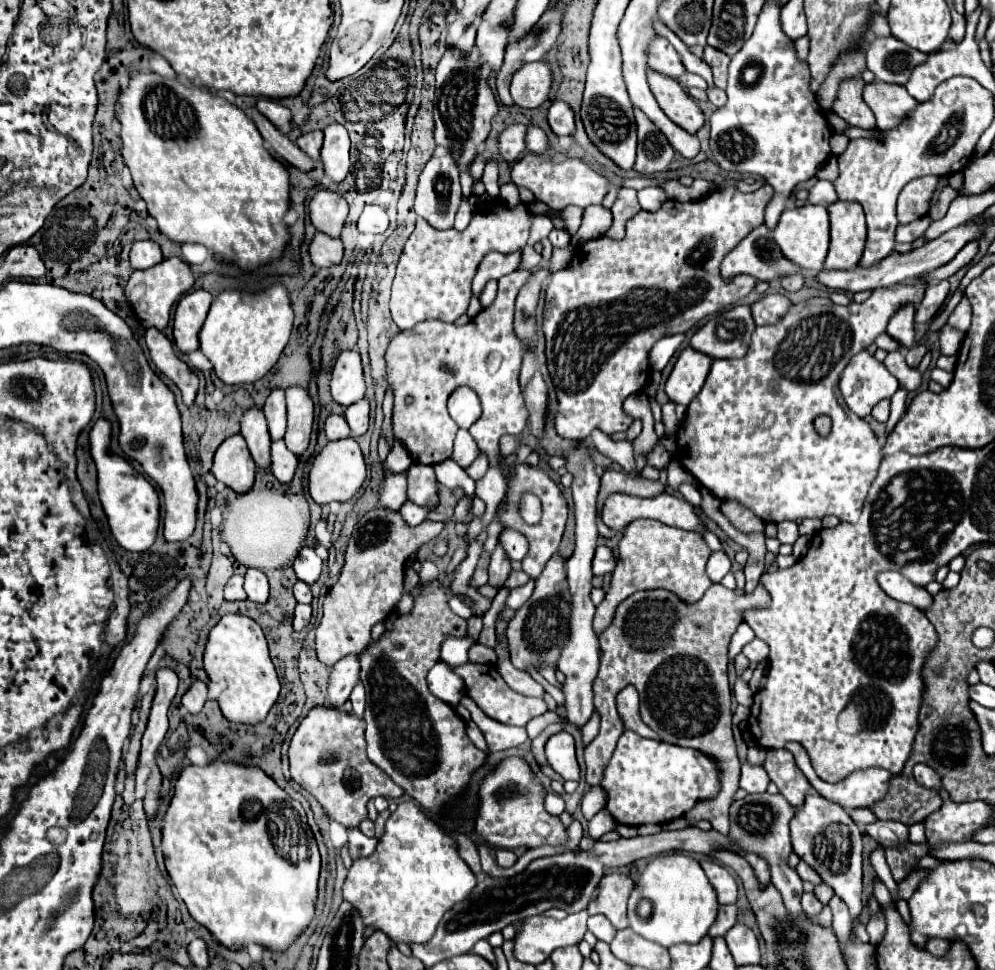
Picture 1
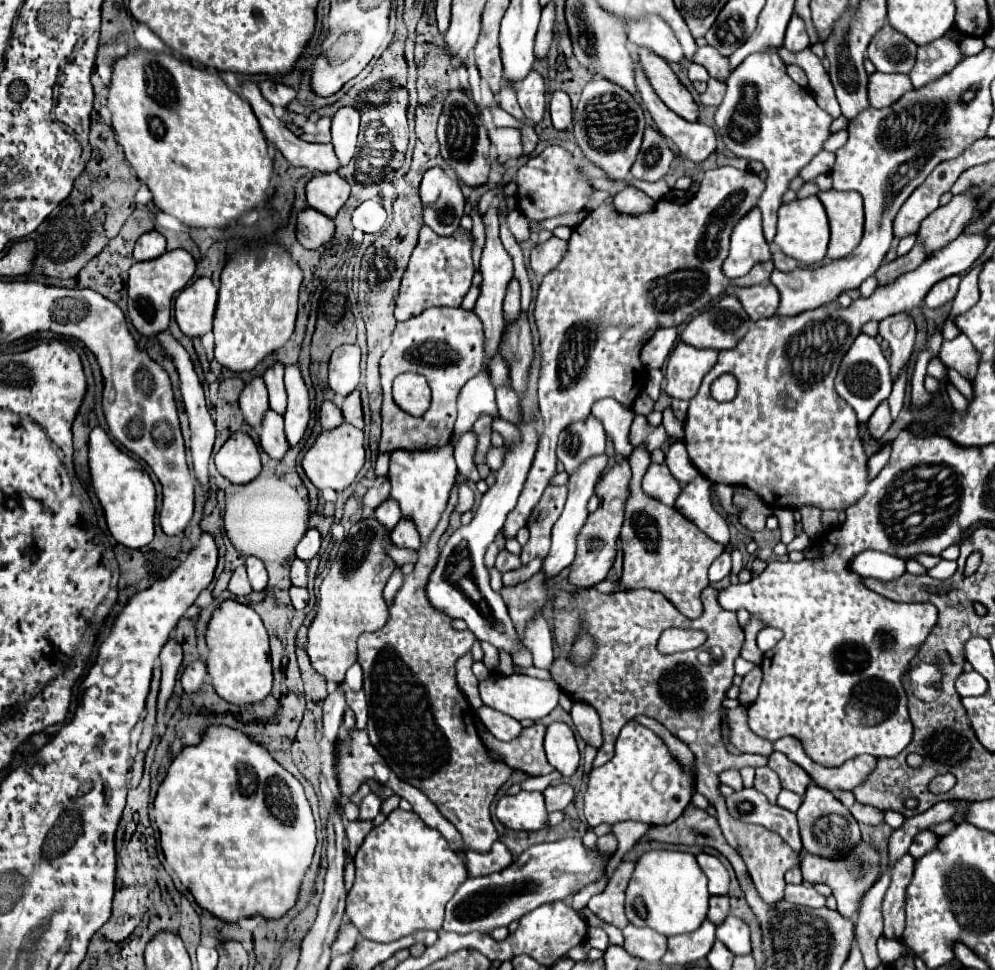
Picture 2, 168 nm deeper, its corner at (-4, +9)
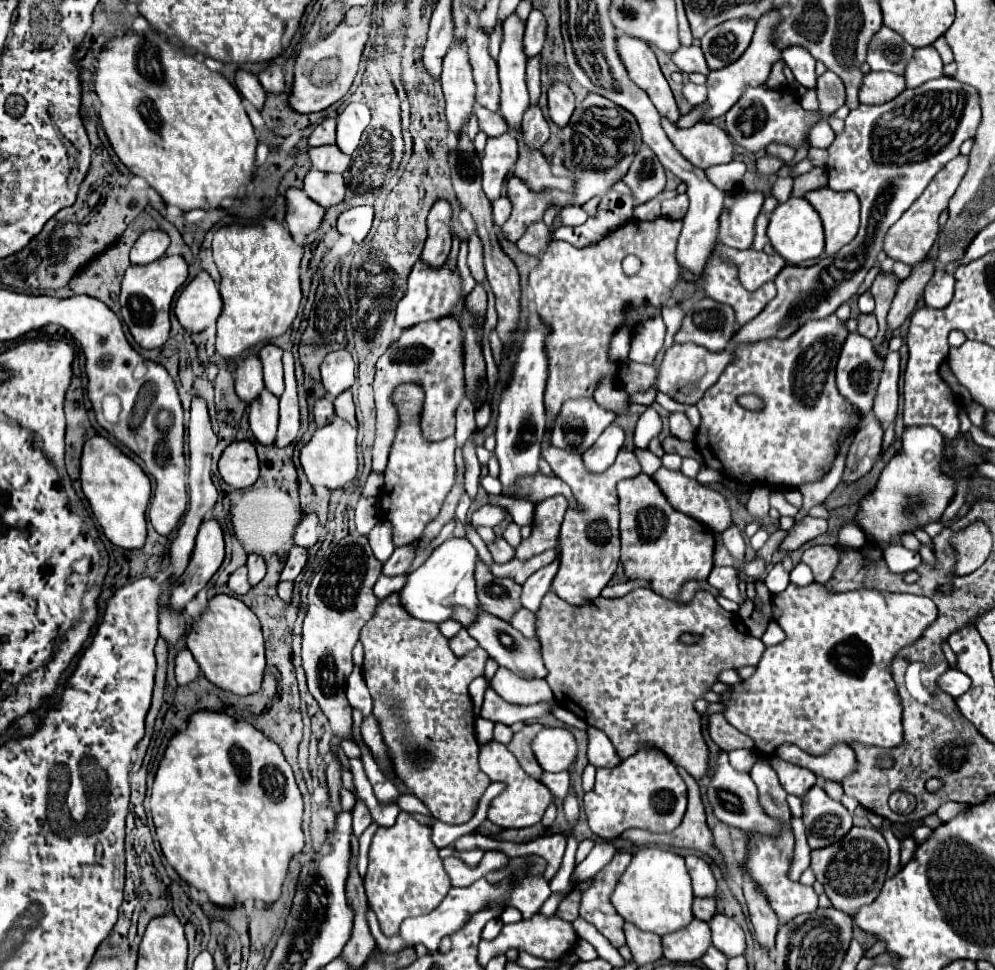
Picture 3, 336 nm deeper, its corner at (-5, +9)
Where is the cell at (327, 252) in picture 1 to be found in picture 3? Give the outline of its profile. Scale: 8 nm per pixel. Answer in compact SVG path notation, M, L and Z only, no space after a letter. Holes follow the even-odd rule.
M289 189L287 191L287 229L293 235L293 239L303 239L311 233L315 233L325 217L325 209L311 201L305 191L301 189Z

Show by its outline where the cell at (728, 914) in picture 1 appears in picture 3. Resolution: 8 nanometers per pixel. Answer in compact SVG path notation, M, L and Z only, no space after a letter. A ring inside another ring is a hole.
M713 897L709 899L695 899L693 901L693 915L701 921L711 921L717 913L717 901Z

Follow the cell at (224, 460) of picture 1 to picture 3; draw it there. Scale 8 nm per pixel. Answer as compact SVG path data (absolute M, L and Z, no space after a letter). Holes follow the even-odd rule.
M233 441L219 459L219 473L233 489L247 489L259 479L259 459L251 441Z

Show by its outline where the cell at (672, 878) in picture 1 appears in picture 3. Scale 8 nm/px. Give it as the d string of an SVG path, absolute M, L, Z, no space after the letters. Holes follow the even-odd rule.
M641 847L633 853L629 869L621 875L611 895L611 903L625 921L659 935L683 929L689 921L693 921L693 899L695 895L689 871L685 869L685 859L657 847Z

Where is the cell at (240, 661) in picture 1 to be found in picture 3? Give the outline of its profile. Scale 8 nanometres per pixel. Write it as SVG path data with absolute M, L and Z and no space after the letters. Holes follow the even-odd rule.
M215 595L201 619L193 623L193 631L187 635L187 647L201 665L203 675L213 685L239 697L253 695L261 689L265 671L265 641L257 615L241 599L233 595Z

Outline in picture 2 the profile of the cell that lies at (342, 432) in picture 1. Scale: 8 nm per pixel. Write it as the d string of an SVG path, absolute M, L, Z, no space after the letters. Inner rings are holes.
M324 401L322 407L320 407L320 425L322 425L322 429L326 429L326 431L334 429L342 421L344 421L344 417L342 417L340 409L332 401Z

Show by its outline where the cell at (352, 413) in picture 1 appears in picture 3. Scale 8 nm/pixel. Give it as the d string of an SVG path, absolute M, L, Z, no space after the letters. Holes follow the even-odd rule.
M345 391L335 399L335 413L337 413L337 417L341 417L341 419L349 421L353 427L357 427L355 405L353 405L353 399L351 399L351 391Z

